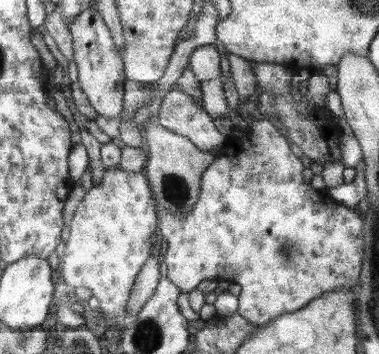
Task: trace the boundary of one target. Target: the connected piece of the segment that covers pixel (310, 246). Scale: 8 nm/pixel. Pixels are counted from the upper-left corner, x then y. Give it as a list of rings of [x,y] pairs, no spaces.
[[[246,118],[249,126],[248,137],[250,139],[251,158],[249,153],[241,150],[232,140],[232,146],[223,146],[219,149],[220,153],[207,165],[207,168],[201,173],[199,194],[197,202],[190,208],[189,213],[166,212],[166,210],[156,204],[154,206],[156,217],[159,218],[159,225],[156,233],[159,237],[159,246],[161,249],[160,260],[165,262],[166,278],[181,293],[189,293],[203,280],[217,281],[221,284],[233,283],[241,287],[238,296],[238,306],[236,313],[247,320],[249,324],[257,327],[267,325],[269,321],[277,316],[294,312],[299,308],[305,307],[310,300],[317,299],[319,296],[331,294],[331,292],[345,292],[353,290],[359,277],[359,267],[361,267],[361,244],[362,244],[362,218],[354,212],[354,209],[347,208],[345,205],[333,202],[329,196],[324,195],[324,191],[313,189],[310,183],[306,183],[301,178],[303,165],[301,161],[291,153],[288,142],[285,137],[269,122],[268,119],[256,120]]]

